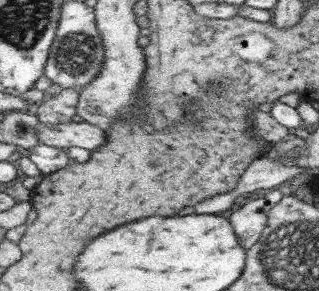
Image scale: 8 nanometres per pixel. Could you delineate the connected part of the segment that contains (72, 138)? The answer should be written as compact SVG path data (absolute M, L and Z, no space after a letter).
M70 122L70 124L38 124L38 139L41 143L59 149L84 148L94 152L108 142L106 130L89 122Z

